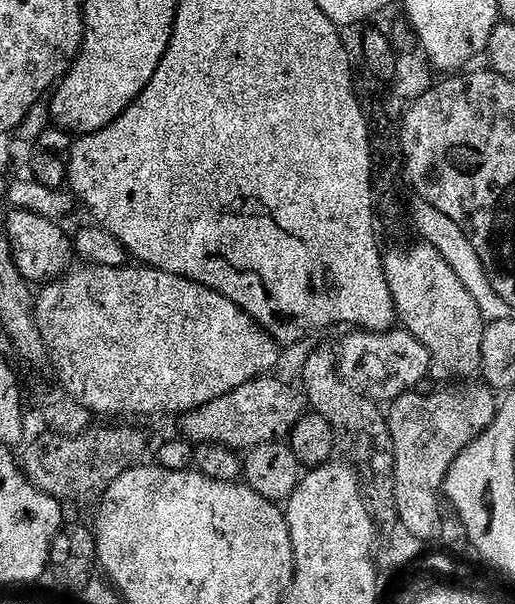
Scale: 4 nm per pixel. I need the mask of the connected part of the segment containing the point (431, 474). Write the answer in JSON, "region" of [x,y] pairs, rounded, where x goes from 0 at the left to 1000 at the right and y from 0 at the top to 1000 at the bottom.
{"region":[[[806,647],[769,662],[757,715],[773,788],[773,829],[781,838],[781,861],[804,874],[800,884],[850,887],[849,881],[860,876],[850,866],[850,834],[862,821],[870,778],[913,730],[944,714],[969,674],[969,667],[934,659],[893,659],[882,667],[882,682],[866,682],[856,666],[814,662]]]}

